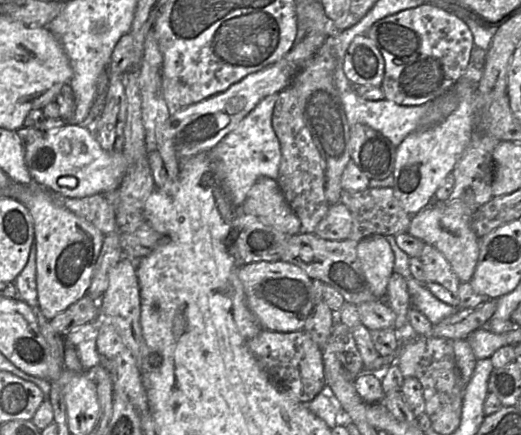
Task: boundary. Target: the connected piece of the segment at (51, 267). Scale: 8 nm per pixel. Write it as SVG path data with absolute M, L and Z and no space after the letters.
M30 191L16 199L25 205L33 219L38 302L42 314L50 321L87 294L105 236L85 219L55 203L47 191Z

